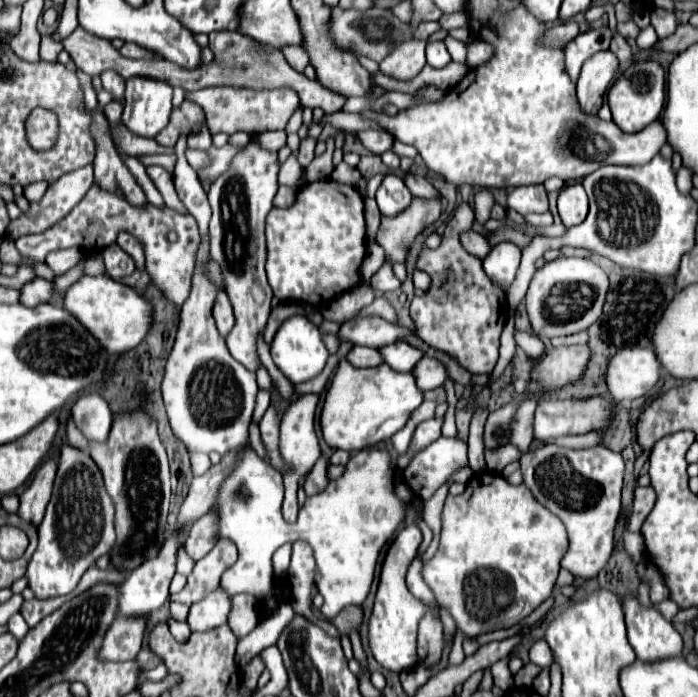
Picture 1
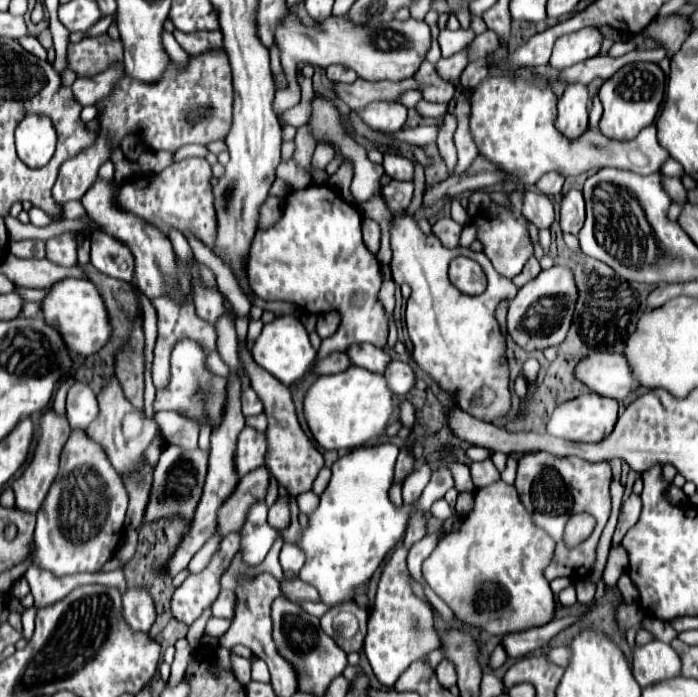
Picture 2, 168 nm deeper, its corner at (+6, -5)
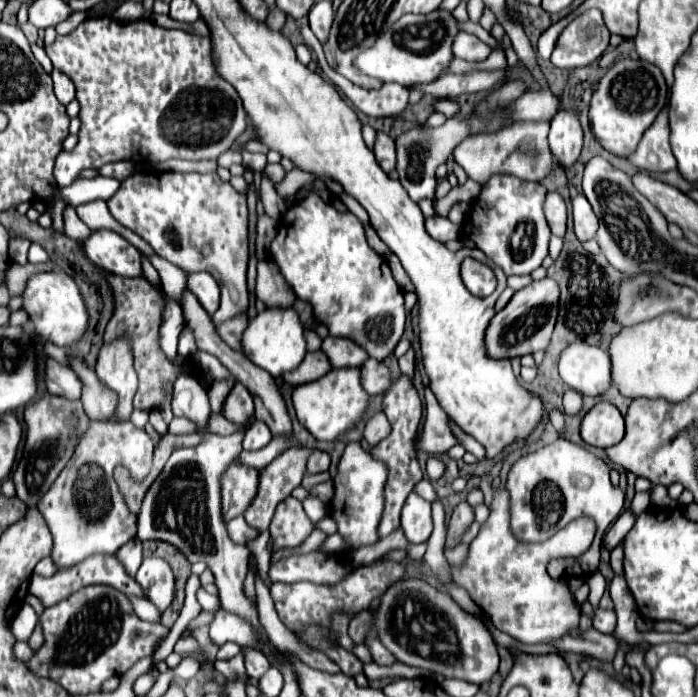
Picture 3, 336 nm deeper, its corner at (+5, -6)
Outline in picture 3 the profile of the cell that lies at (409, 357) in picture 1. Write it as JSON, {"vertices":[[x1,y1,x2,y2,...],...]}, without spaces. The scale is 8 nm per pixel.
{"vertices":[[327,336,323,340,321,350,325,354,329,354,329,362,333,364,333,368,349,368,349,366,359,368,369,358,369,354,363,348,359,348,359,344,355,344,353,340,347,340,347,338]]}

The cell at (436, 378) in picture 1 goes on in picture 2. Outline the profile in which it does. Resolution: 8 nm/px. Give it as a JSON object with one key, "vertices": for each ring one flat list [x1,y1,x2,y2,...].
{"vertices":[[396,359,388,363,388,367,382,375,388,383,388,389,392,389,392,393,396,393,396,395,408,395,416,383,416,377,414,377,410,365,396,361]]}

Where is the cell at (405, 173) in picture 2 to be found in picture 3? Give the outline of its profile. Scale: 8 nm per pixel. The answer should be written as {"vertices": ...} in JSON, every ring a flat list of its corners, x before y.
{"vertices":[[379,132,379,134,377,134,377,142,375,142,373,152,375,152,375,158,377,158,379,166,381,166,387,174,389,174,389,172,393,172,393,170,397,168,395,142,393,142,387,134,383,134,383,132]]}

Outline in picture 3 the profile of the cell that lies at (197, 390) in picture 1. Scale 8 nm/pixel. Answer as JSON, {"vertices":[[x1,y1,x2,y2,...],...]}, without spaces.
{"vertices":[[184,327,178,341,178,354,181,356,193,356,197,351,194,336,189,328]]}

